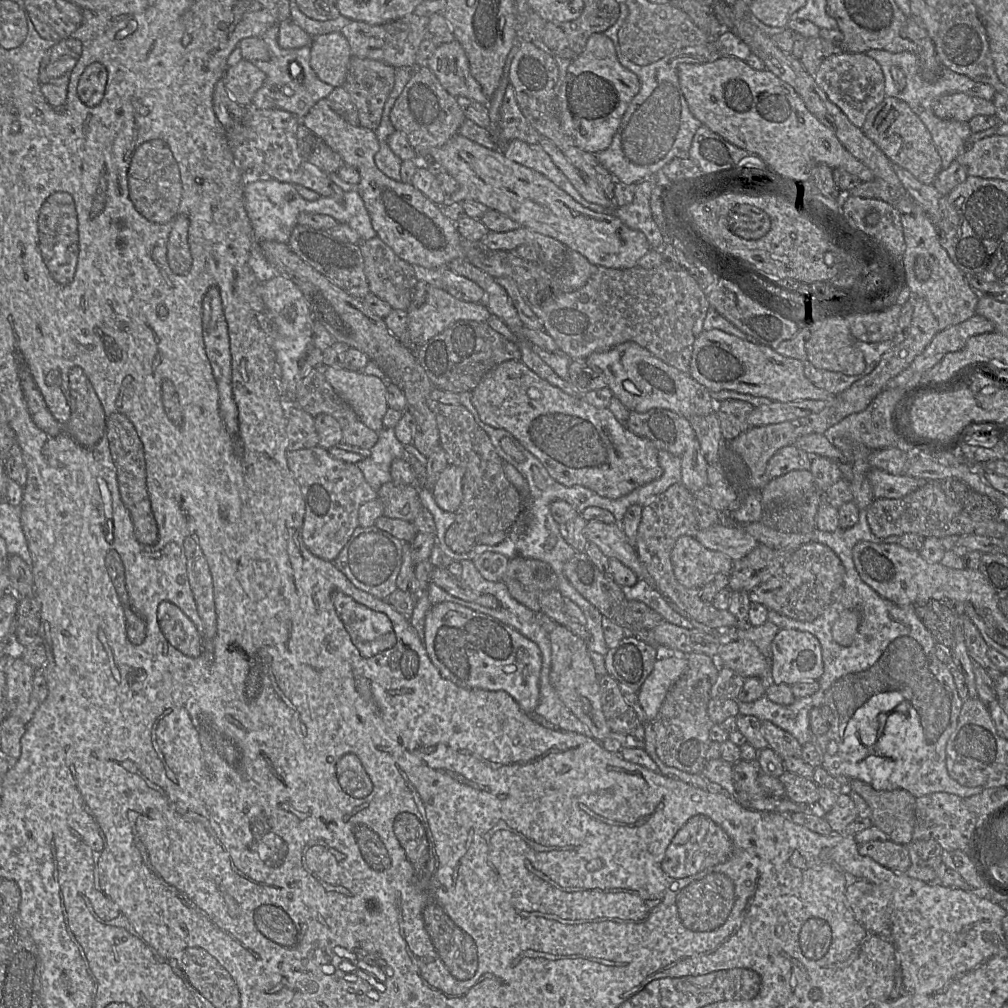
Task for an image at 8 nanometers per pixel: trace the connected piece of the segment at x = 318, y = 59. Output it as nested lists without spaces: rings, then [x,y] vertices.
[[[341,32],[314,37],[310,65],[321,81],[334,88],[343,86],[351,57],[349,42]]]

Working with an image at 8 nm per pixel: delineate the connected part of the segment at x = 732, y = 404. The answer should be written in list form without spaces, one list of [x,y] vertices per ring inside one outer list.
[[[727,399],[716,403],[715,413],[724,440],[731,441],[749,429],[747,419],[753,409],[753,405],[742,400]]]

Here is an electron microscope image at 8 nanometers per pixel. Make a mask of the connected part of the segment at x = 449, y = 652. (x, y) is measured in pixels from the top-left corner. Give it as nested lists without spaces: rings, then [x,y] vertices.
[[[441,602],[431,606],[425,617],[424,642],[427,654],[440,674],[465,688],[503,690],[511,695],[520,709],[535,713],[540,696],[542,655],[539,646],[519,631],[488,614],[454,602]]]

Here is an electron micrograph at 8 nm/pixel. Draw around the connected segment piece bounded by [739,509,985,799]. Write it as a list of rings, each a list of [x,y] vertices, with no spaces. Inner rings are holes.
[[[859,509],[859,520],[851,528],[838,528],[834,532],[815,528],[810,540],[822,543],[834,551],[845,568],[844,593],[839,601],[833,602],[812,622],[801,622],[769,610],[767,619],[781,629],[795,629],[814,635],[822,647],[824,672],[819,679],[819,689],[811,696],[796,699],[790,705],[780,705],[770,701],[767,696],[749,702],[739,703],[739,715],[755,716],[761,722],[770,721],[777,727],[794,736],[801,745],[814,742],[820,751],[822,767],[832,776],[849,781],[858,779],[871,785],[875,790],[892,791],[904,789],[915,798],[924,795],[945,792],[962,799],[980,794],[982,787],[966,787],[959,784],[948,773],[946,765],[946,746],[954,732],[964,701],[959,696],[954,677],[948,665],[936,656],[936,641],[916,613],[915,605],[897,605],[881,597],[866,584],[858,574],[852,551],[861,541],[876,544],[899,544],[899,536],[880,538],[874,535],[868,525],[867,510]],[[844,610],[857,610],[861,621],[853,643],[844,647],[832,637],[832,626]],[[829,706],[833,713],[833,722],[827,733],[814,736],[810,729],[810,711],[815,707]]]

